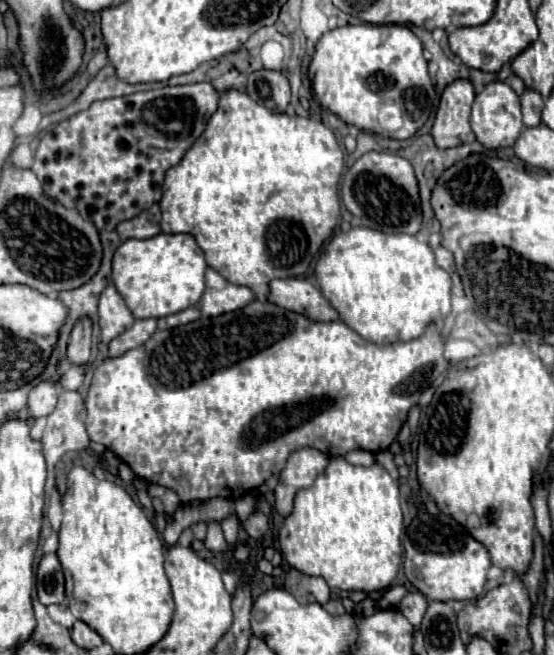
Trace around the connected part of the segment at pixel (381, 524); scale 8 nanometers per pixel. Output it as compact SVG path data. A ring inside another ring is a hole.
M331 458L327 470L317 476L313 486L301 490L295 496L295 508L291 516L285 518L285 524L279 532L279 544L285 560L309 574L321 576L331 588L345 592L383 592L395 580L401 566L401 530L403 530L403 512L399 506L399 486L379 464L369 468L353 466L345 458Z

